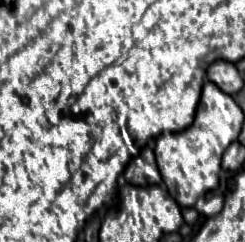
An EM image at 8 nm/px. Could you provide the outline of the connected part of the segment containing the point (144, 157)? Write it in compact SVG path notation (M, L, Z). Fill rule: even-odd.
M142 149L138 157L132 157L126 171L124 171L124 177L132 183L132 185L154 185L154 183L160 183L162 177L160 177L160 171L156 167L156 161L154 161L154 151L152 149Z

